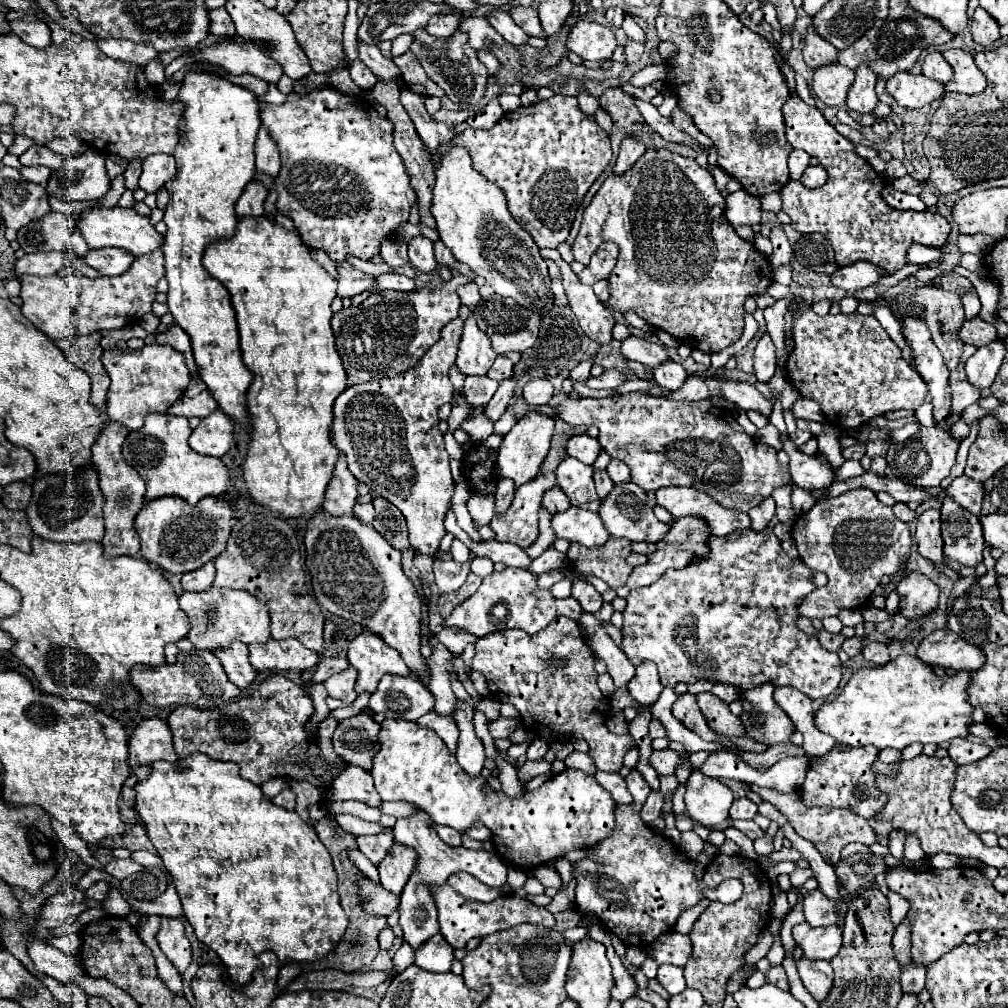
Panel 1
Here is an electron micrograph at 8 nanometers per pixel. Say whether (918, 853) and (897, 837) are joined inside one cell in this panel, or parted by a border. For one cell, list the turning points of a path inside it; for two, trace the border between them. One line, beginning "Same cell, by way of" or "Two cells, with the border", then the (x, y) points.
Two cells, with the border (905, 860), (903, 852), (905, 841), (907, 840), (908, 836)

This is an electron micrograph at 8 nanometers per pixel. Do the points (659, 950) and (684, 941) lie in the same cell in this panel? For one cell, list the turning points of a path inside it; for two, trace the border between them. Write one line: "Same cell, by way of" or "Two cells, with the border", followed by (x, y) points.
Same cell, by way of (671, 948)

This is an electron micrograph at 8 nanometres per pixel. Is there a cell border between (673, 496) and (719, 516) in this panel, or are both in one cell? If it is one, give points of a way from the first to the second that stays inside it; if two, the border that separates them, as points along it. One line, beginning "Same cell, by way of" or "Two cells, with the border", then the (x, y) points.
Same cell, by way of (685, 499)

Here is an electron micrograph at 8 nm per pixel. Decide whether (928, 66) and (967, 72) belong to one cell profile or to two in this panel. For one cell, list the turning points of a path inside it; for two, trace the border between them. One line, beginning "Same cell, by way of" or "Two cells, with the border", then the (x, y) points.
Two cells, with the border (943, 53), (946, 62), (950, 64), (952, 70), (954, 71), (952, 80), (950, 80), (950, 82), (948, 82), (945, 85)

